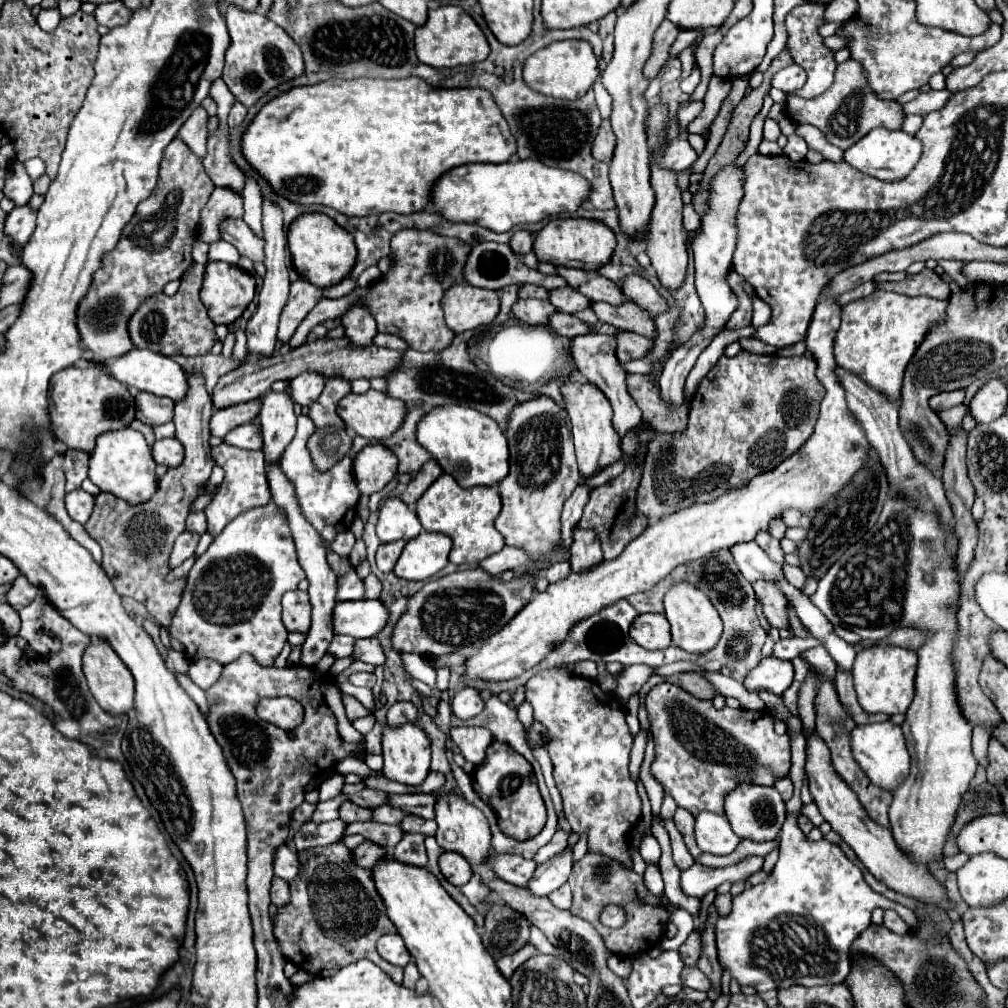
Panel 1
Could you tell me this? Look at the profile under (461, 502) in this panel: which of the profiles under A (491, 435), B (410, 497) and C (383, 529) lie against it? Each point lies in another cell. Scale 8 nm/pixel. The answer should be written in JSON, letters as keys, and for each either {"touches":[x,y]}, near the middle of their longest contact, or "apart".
{"A":{"touches":[466,487]},"B":{"touches":[425,490]},"C":{"touches":[418,518]}}

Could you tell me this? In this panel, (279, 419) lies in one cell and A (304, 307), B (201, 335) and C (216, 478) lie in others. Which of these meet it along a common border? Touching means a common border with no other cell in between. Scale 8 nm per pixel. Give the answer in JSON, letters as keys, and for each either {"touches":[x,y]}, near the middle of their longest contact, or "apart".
{"A":"apart","B":"apart","C":"apart"}

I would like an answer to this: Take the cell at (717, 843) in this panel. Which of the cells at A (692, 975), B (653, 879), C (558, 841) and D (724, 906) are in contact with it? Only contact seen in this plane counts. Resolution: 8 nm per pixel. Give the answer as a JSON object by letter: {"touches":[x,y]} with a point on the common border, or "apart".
{"A":"apart","B":"apart","C":"apart","D":"apart"}

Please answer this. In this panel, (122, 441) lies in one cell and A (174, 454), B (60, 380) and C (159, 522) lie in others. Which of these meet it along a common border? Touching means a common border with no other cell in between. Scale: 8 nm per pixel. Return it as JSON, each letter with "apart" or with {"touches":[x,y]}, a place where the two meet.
{"A":{"touches":[152,455]},"B":{"touches":[106,431]},"C":{"touches":[127,500]}}

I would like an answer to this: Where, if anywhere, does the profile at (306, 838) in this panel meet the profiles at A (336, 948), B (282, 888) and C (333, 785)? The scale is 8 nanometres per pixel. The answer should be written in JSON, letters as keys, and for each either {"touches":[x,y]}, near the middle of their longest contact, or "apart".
{"A":{"touches":[318,846]},"B":"apart","C":"apart"}

